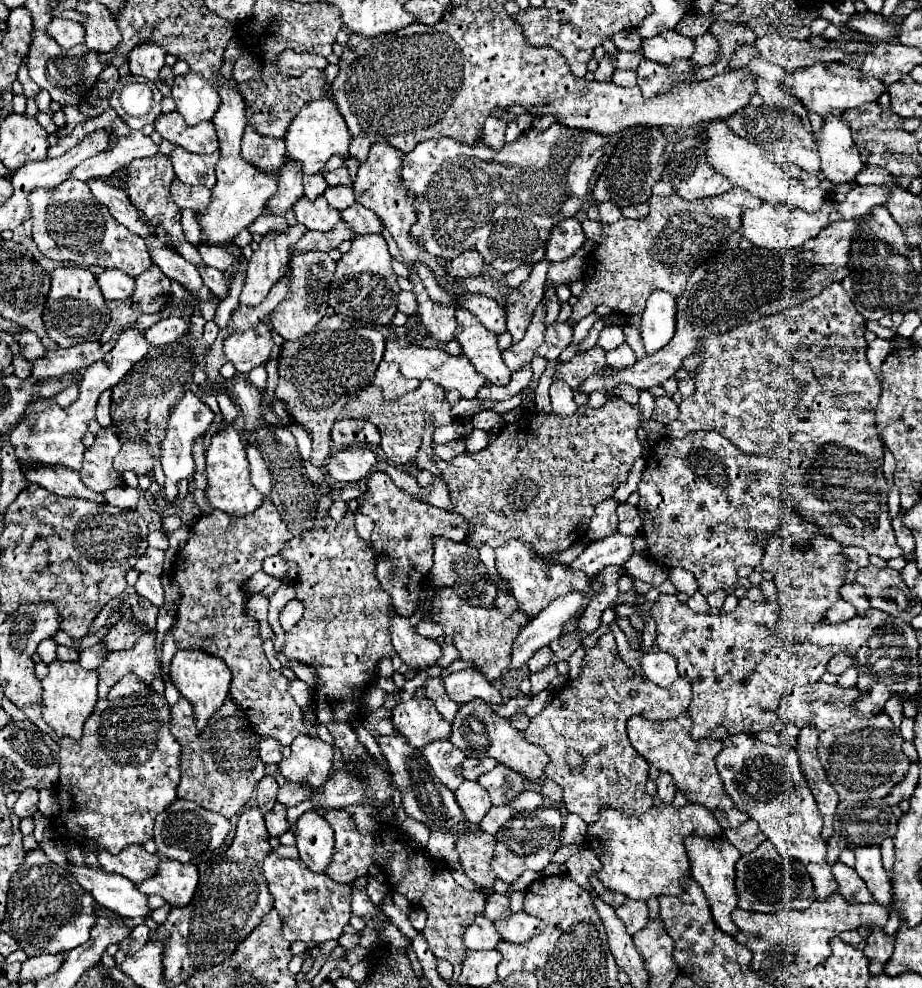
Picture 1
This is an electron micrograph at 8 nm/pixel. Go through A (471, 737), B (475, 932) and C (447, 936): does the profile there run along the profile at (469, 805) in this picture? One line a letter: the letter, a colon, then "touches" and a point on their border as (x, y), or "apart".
A: apart
B: apart
C: apart

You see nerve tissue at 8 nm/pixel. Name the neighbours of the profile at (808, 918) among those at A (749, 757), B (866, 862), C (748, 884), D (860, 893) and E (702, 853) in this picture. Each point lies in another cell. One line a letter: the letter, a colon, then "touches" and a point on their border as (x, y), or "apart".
A: touches (827, 897)
B: touches (881, 905)
C: touches (775, 911)
D: touches (850, 902)
E: touches (734, 922)

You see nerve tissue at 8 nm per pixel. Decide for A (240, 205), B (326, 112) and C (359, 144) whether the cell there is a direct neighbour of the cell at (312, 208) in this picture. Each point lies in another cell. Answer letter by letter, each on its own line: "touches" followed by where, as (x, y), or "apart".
A: apart
B: apart
C: apart

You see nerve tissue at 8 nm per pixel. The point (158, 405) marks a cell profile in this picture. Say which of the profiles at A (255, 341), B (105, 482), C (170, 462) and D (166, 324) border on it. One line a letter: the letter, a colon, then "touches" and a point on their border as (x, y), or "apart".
A: apart
B: touches (118, 450)
C: touches (167, 421)
D: touches (164, 344)

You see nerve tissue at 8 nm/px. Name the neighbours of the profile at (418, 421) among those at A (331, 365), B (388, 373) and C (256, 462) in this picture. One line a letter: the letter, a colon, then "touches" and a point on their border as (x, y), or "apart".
A: touches (353, 398)
B: touches (397, 397)
C: apart

